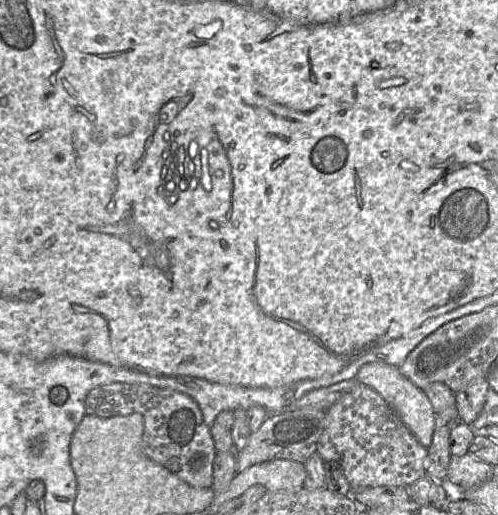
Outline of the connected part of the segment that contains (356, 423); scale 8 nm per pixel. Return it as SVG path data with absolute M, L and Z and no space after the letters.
M360 382L326 410L317 452L324 462L341 468L351 493L377 486L407 488L427 473L428 449L419 443L378 392Z

